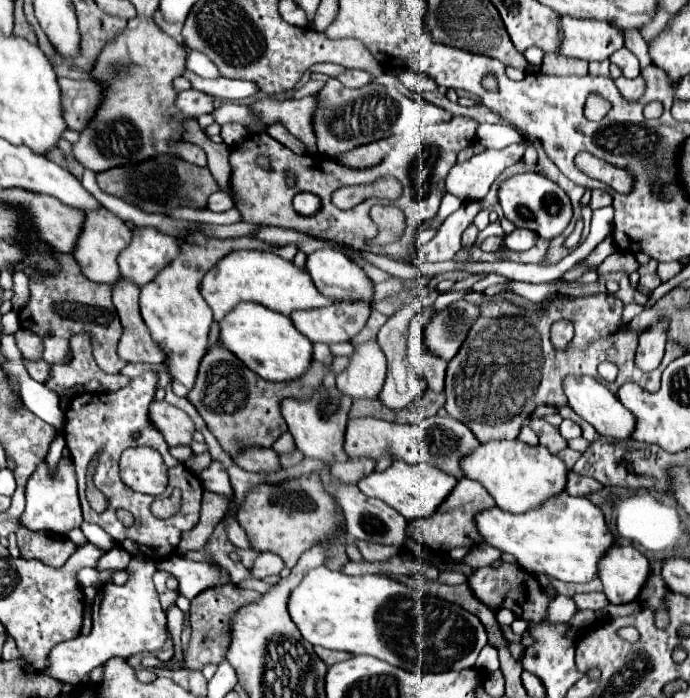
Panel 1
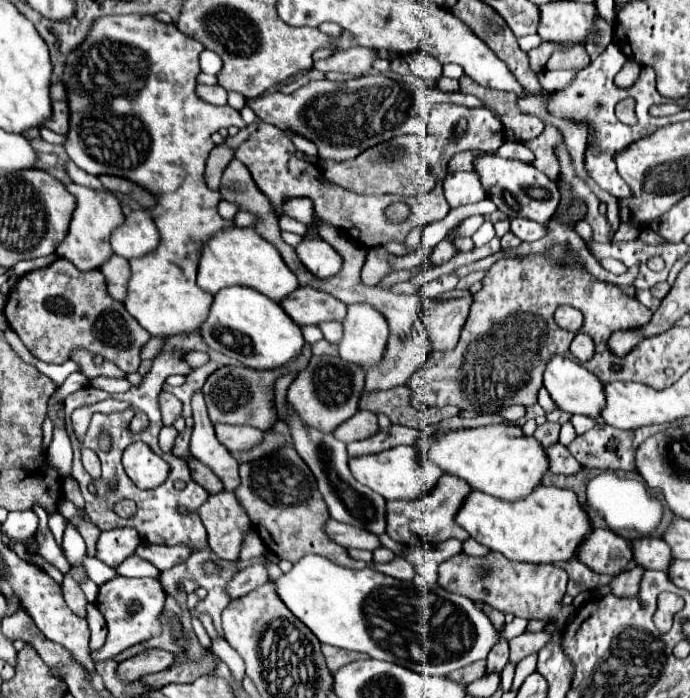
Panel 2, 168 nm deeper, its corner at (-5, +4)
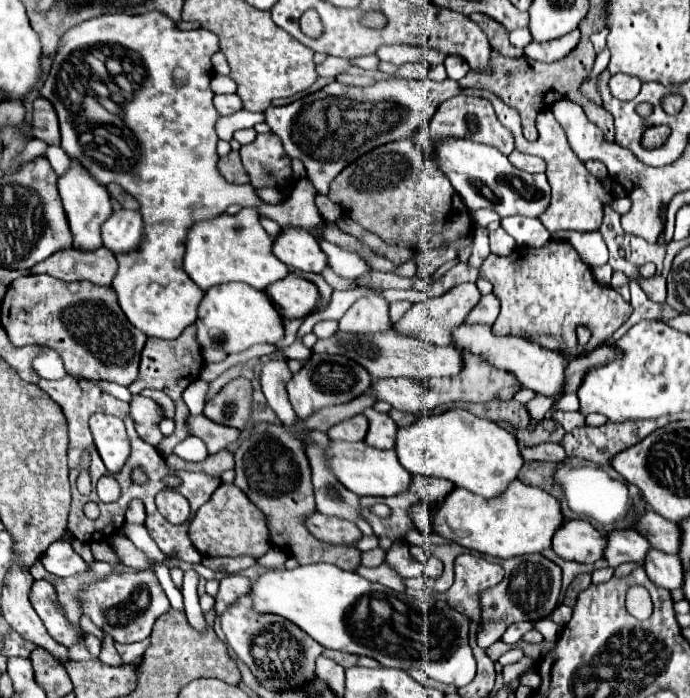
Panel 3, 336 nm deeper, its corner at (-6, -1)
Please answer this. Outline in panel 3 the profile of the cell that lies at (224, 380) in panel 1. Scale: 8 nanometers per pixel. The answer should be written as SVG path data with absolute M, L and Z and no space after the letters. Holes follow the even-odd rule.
M234 379L204 405L204 415L214 423L242 429L250 419L252 385L248 379Z

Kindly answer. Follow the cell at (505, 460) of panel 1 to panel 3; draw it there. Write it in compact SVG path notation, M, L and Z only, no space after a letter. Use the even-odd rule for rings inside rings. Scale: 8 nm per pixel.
M452 409L442 415L422 415L416 423L400 427L394 451L400 465L412 475L448 479L456 487L488 499L500 495L508 483L518 477L524 463L518 441L510 431L466 409Z

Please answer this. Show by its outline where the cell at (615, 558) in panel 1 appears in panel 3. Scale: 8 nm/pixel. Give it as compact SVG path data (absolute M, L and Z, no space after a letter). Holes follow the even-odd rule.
M568 519L554 533L554 553L562 559L572 559L578 563L594 563L602 559L606 547L606 537L594 529L588 521Z

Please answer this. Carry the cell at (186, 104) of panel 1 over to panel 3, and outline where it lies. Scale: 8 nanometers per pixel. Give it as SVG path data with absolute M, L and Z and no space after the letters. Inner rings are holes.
M216 95L214 107L220 115L232 115L232 113L242 109L242 101L238 95Z

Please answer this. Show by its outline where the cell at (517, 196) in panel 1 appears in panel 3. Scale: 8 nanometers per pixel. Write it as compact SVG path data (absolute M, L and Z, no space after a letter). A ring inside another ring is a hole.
M426 123L410 139L416 141L426 155L434 155L436 167L450 179L452 187L458 191L470 211L494 209L500 217L538 217L550 203L550 185L544 173L526 173L516 169L506 155L490 145L454 137L436 141L430 137Z

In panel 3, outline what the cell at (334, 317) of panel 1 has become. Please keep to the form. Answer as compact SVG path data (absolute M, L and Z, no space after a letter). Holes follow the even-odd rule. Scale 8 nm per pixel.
M296 273L266 287L266 293L282 317L306 317L320 305L318 287Z

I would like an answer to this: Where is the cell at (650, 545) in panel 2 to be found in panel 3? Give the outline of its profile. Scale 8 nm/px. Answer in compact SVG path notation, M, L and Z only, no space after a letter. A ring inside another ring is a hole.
M614 529L606 533L606 551L604 559L610 567L618 567L620 563L644 563L644 557L650 549L650 543L636 533L634 529Z

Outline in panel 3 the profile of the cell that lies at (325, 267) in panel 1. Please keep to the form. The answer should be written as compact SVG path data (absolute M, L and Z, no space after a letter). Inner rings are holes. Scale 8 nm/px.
M282 229L272 241L272 253L292 269L320 273L328 263L318 239L302 229Z

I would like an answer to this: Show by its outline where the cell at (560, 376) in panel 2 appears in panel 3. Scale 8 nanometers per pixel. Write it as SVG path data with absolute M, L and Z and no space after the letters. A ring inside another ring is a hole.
M460 323L458 327L452 329L452 345L460 351L480 355L494 369L512 373L520 381L520 385L526 389L532 389L536 393L542 393L554 399L562 397L564 369L568 363L558 351L544 349L532 339L526 339L520 335L494 335L490 325L468 325L468 323Z

